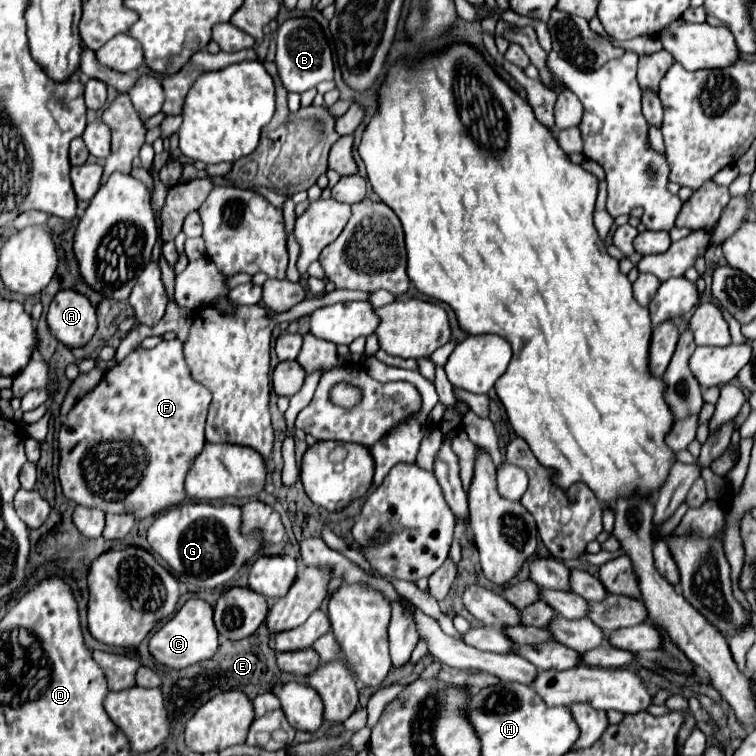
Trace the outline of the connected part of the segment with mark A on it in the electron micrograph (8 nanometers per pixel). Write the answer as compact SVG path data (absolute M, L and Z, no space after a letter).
M72 289L56 293L46 321L50 335L72 349L84 347L96 333L96 309L84 295Z

